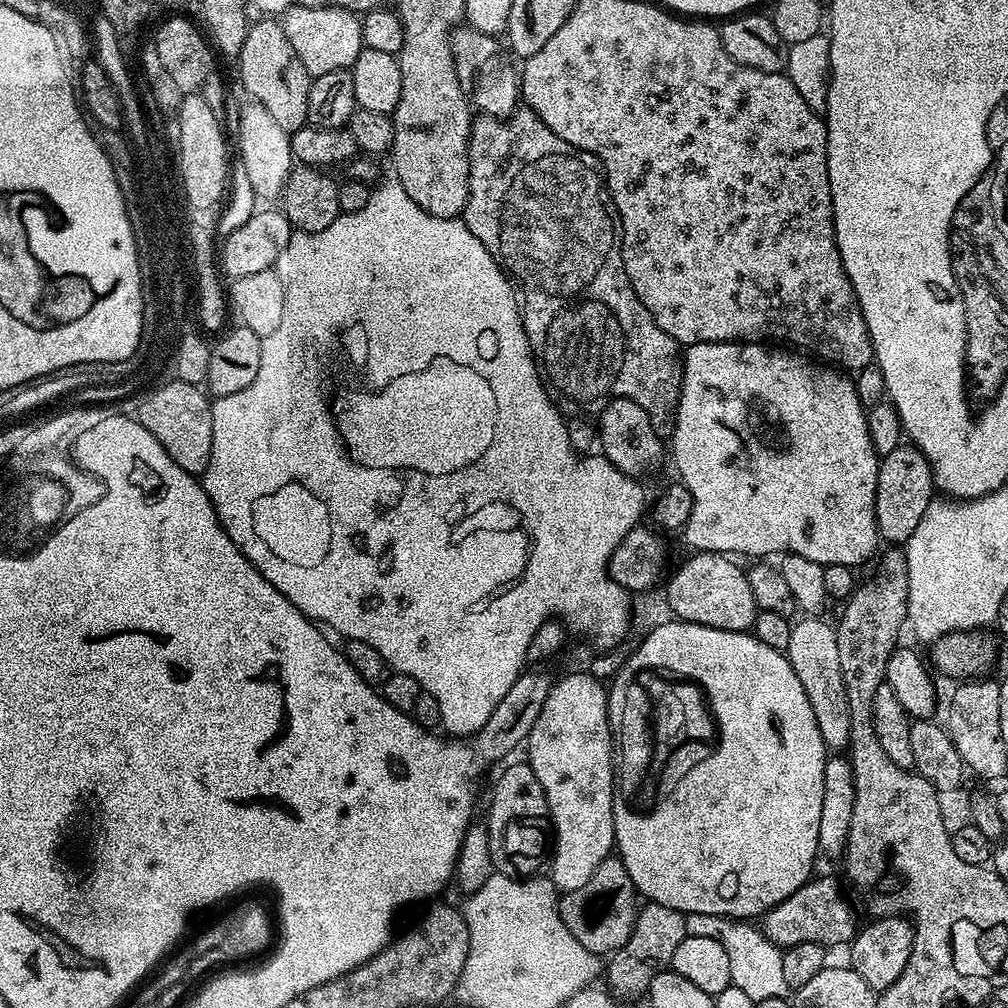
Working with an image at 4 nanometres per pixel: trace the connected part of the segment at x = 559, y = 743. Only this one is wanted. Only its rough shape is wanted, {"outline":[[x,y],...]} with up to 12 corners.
{"outline":[[557,679],[526,741],[578,890],[616,848],[608,688]]}

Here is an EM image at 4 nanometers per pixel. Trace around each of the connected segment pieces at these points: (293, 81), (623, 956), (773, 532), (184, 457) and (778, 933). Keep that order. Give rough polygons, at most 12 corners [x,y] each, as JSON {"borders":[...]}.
{"borders":[[[260,18],[240,84],[288,133],[308,124],[313,77],[283,23]],[[651,902],[607,957],[609,989],[643,997],[688,935],[685,913]],[[690,344],[670,460],[697,552],[878,552],[855,383]],[[165,379],[135,419],[191,476],[214,446],[213,401]],[[817,875],[762,917],[780,949],[852,943],[856,916]]]}

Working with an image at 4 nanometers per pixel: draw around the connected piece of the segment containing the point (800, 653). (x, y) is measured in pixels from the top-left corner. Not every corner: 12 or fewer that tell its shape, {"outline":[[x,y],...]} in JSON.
{"outline":[[806,616],[785,655],[825,747],[847,747],[850,712],[835,627]]}

